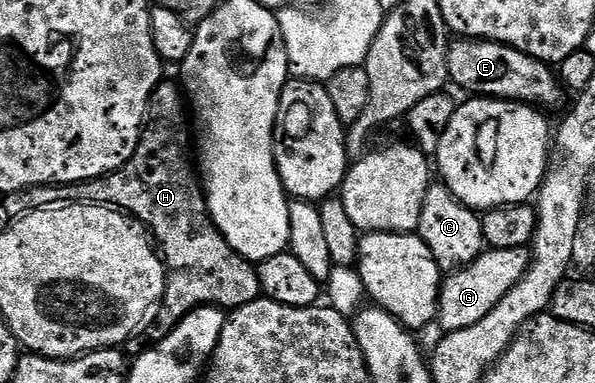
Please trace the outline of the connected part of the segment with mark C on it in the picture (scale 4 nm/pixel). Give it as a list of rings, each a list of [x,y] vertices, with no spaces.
[[[432,184],[424,196],[417,234],[428,244],[436,264],[443,272],[462,270],[484,253],[486,241],[482,235],[482,220],[475,211],[458,201],[445,184]]]

